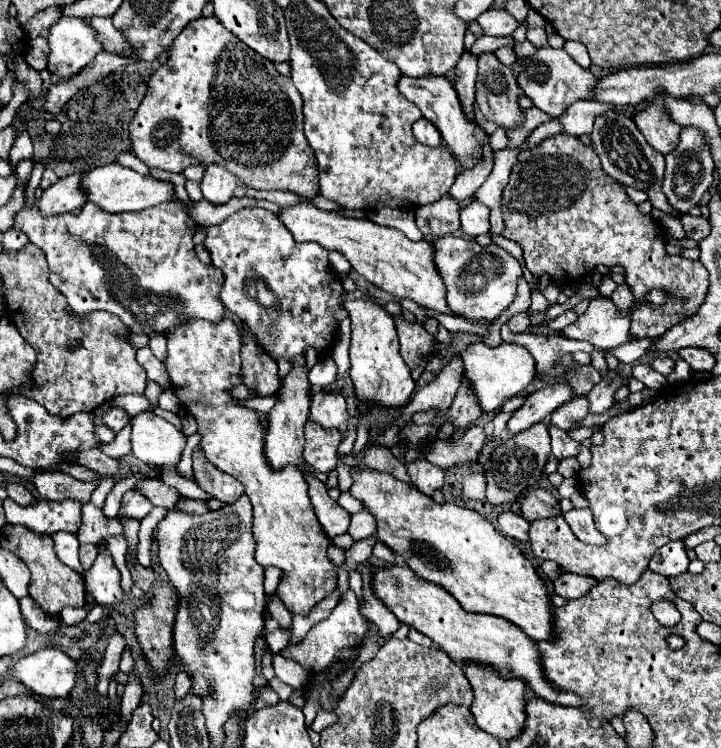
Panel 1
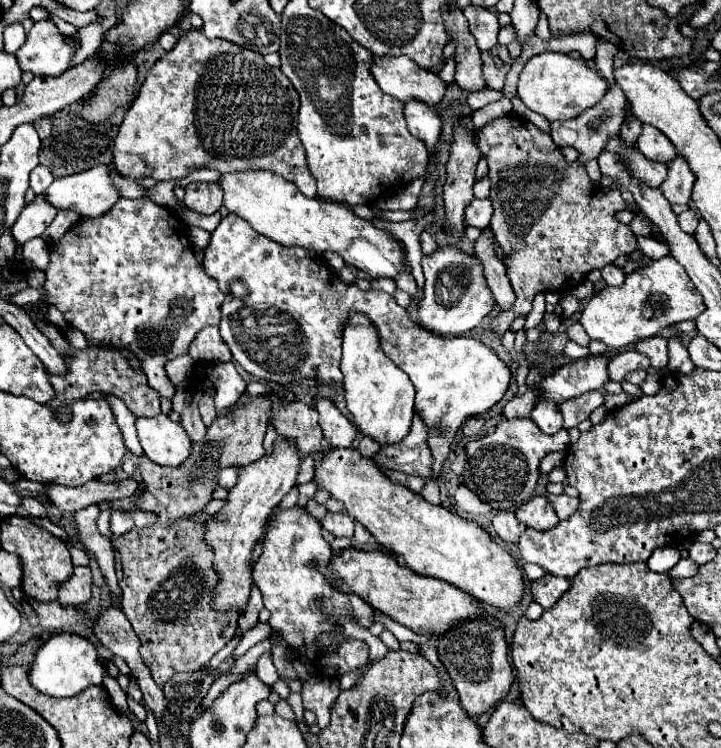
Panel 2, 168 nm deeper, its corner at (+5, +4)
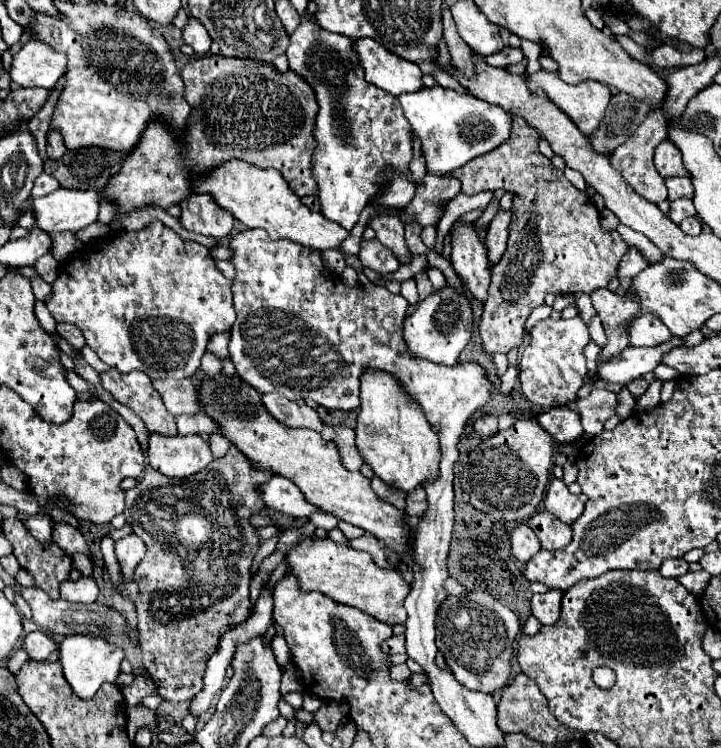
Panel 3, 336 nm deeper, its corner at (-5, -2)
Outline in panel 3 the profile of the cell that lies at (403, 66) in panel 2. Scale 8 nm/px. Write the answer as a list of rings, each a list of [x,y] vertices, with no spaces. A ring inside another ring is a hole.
[[[360,38],[354,42],[354,50],[360,56],[360,64],[366,72],[366,80],[384,92],[398,96],[406,92],[422,90],[422,70],[418,64],[408,62],[372,38]]]

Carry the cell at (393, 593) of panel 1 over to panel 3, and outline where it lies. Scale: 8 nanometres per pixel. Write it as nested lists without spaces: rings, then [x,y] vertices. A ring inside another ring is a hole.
[[[304,540],[288,552],[288,564],[292,574],[298,576],[302,590],[320,590],[332,600],[358,608],[390,626],[406,624],[404,598],[406,594],[410,594],[410,584],[402,578],[398,570],[386,570],[376,566],[368,552],[358,552],[332,540]]]

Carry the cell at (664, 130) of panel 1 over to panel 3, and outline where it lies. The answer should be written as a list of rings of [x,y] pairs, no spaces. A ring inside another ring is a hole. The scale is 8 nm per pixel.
[[[668,138],[658,144],[658,148],[654,152],[654,166],[660,172],[660,176],[664,176],[664,178],[690,176],[682,164],[682,154],[678,152],[678,148]]]

